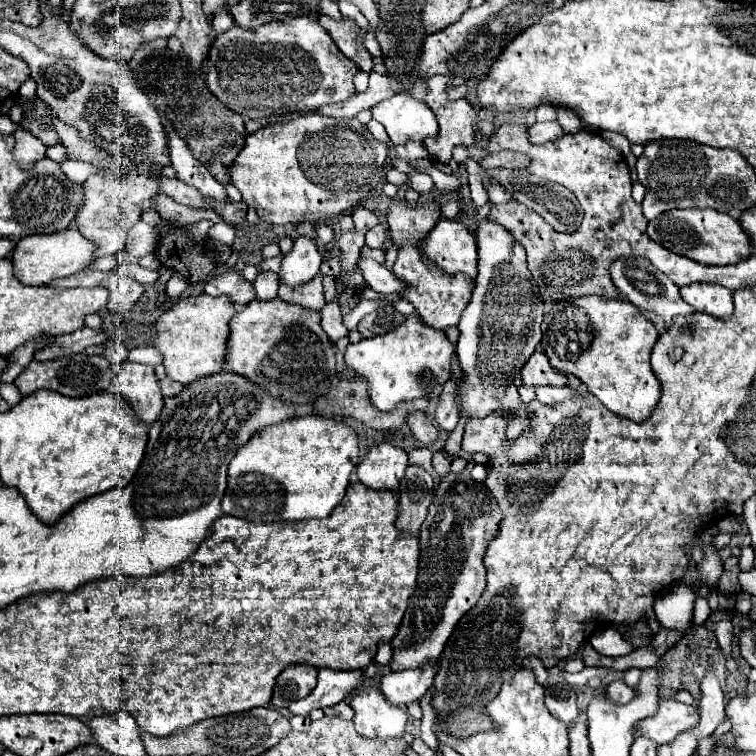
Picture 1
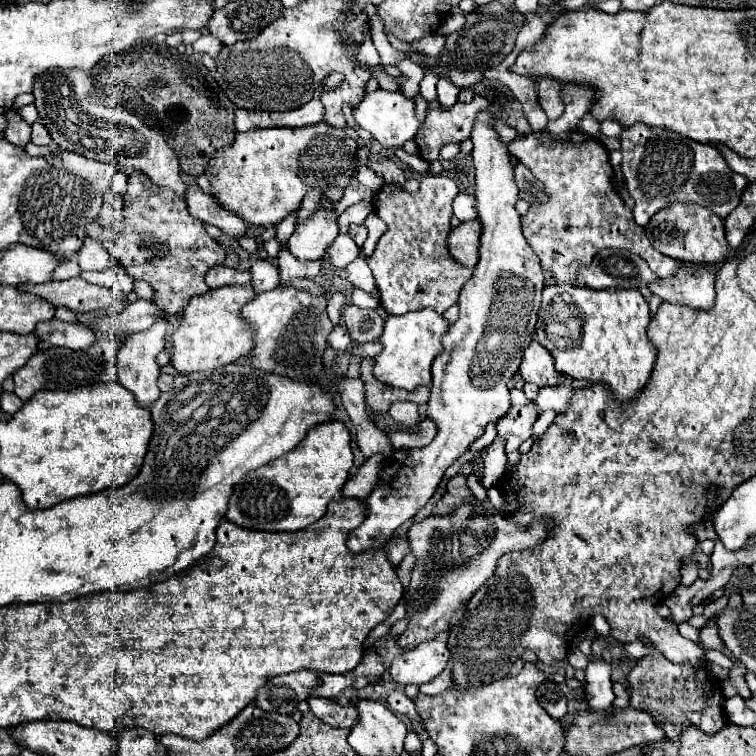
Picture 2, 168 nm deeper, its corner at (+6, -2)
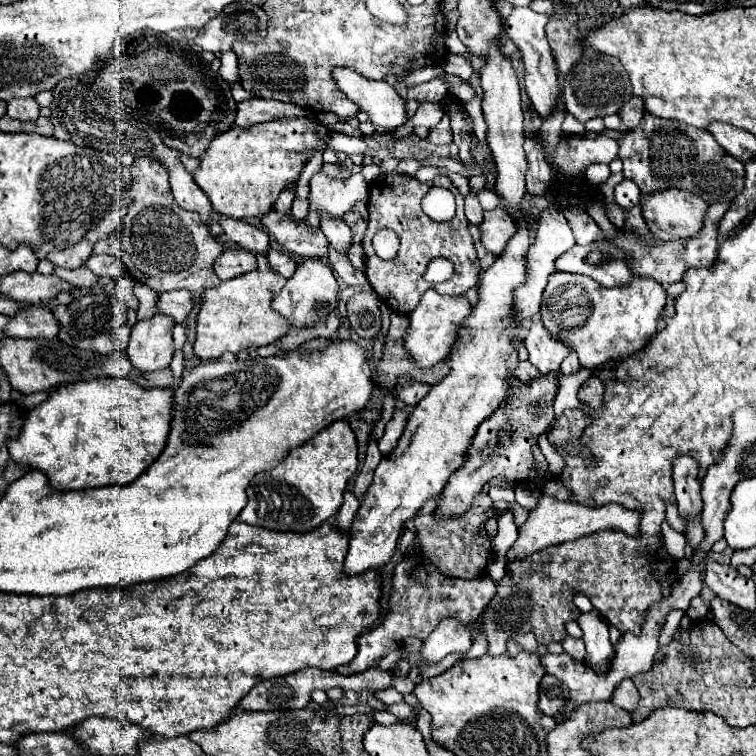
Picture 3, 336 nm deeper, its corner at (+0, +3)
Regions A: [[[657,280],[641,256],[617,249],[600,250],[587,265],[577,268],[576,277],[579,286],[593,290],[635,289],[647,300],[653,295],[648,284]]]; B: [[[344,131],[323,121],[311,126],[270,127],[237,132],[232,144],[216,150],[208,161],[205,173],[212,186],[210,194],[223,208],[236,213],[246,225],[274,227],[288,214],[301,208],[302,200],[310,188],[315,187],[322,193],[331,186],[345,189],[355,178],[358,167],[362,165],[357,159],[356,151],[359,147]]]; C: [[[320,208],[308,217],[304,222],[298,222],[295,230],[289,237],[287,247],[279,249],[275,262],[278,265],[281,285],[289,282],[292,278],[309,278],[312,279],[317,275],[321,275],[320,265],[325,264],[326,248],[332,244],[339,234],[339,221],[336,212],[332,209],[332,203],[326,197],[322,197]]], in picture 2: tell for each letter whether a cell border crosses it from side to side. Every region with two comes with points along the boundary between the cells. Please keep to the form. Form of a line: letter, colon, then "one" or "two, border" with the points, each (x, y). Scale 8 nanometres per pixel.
A: one
B: one
C: two, border (286, 248), (299, 259), (323, 260)

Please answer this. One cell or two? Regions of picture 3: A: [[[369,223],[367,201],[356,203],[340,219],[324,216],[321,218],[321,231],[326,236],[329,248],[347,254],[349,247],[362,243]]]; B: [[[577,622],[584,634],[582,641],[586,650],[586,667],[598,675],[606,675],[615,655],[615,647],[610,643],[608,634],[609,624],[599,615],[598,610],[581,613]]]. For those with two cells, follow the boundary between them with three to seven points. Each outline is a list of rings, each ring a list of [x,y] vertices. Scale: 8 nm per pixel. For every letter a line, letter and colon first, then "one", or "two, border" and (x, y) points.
A: two, border (341, 217), (350, 227), (353, 243)
B: one

